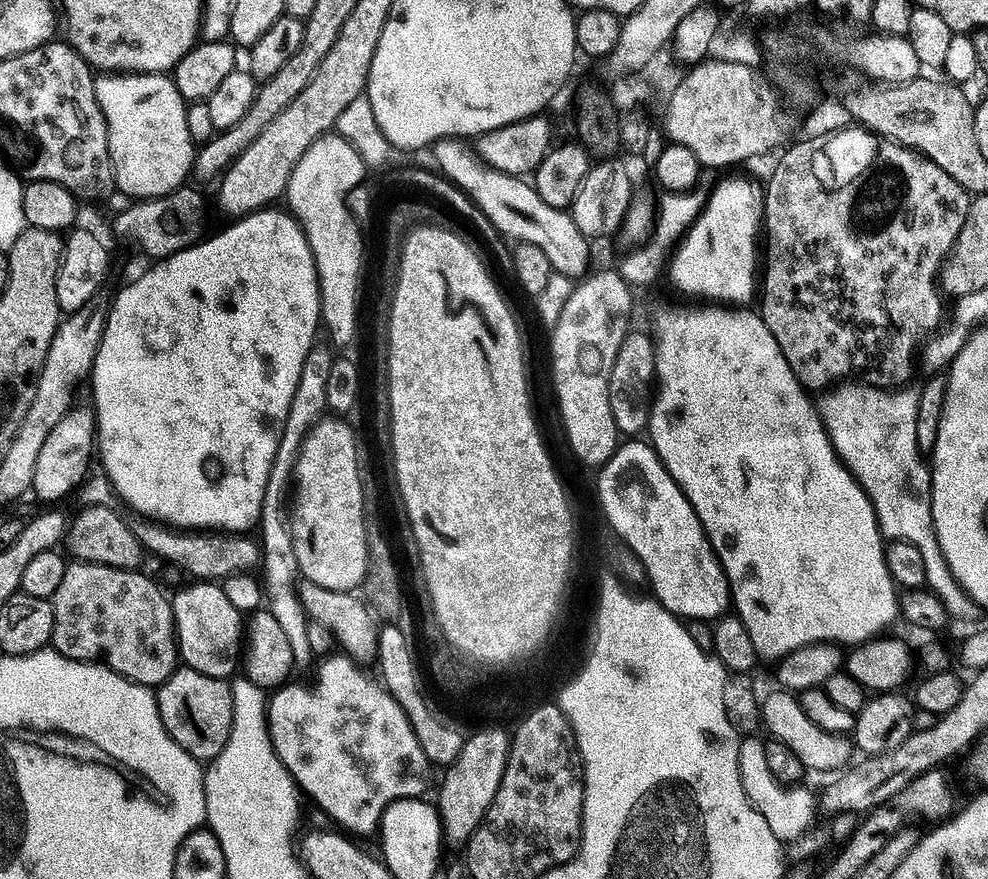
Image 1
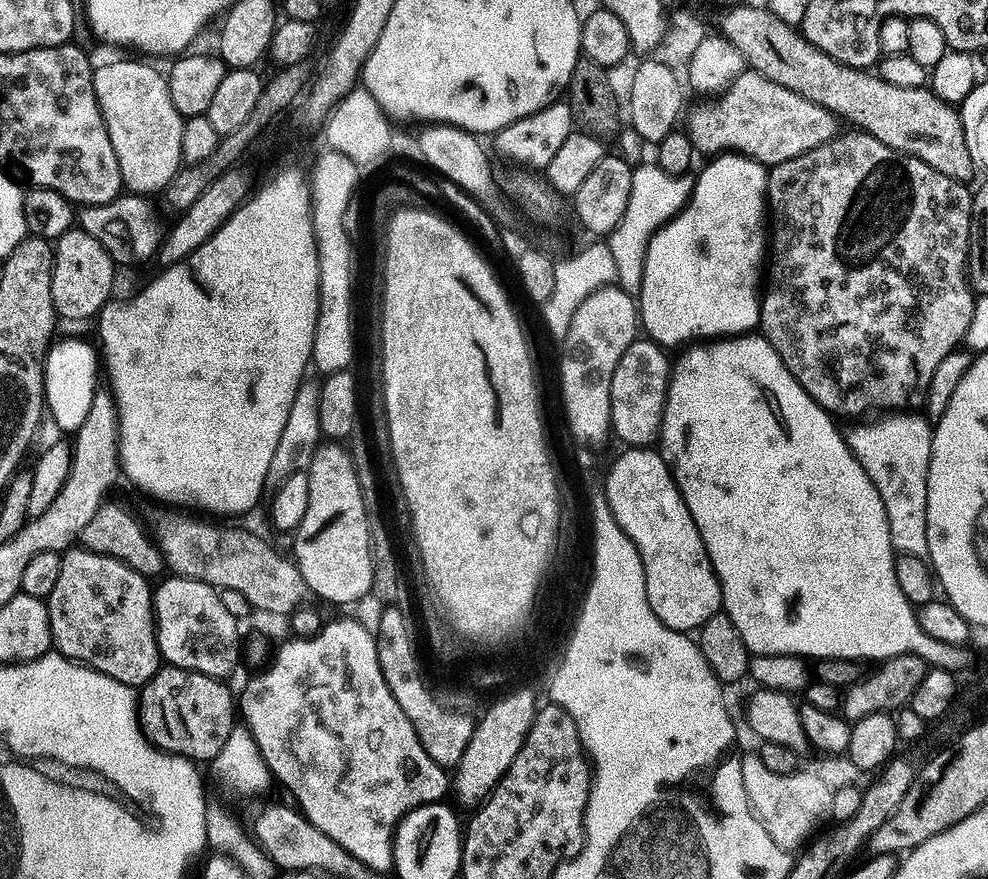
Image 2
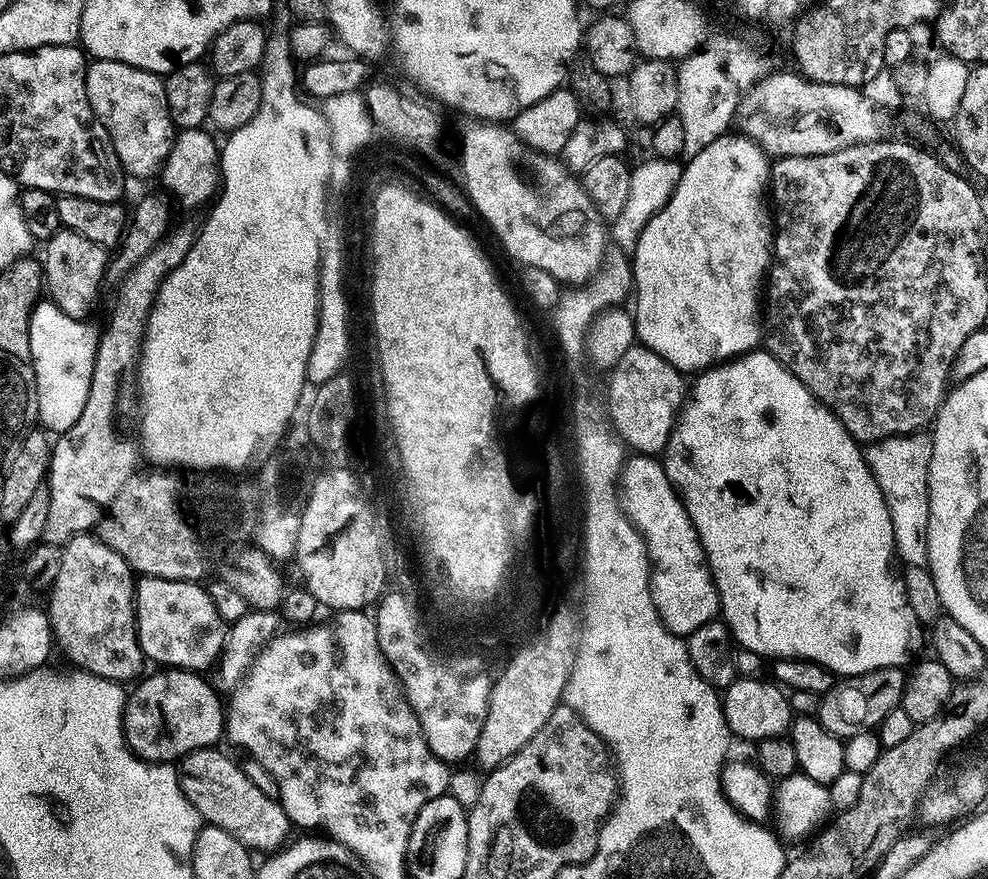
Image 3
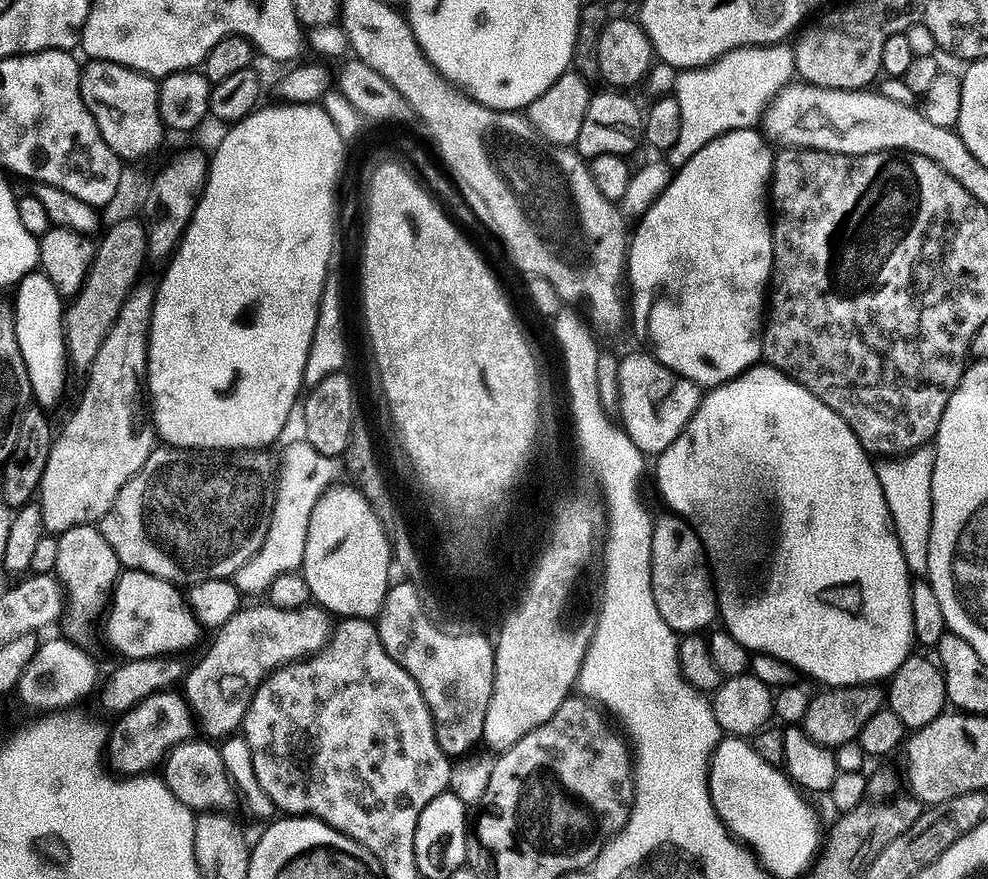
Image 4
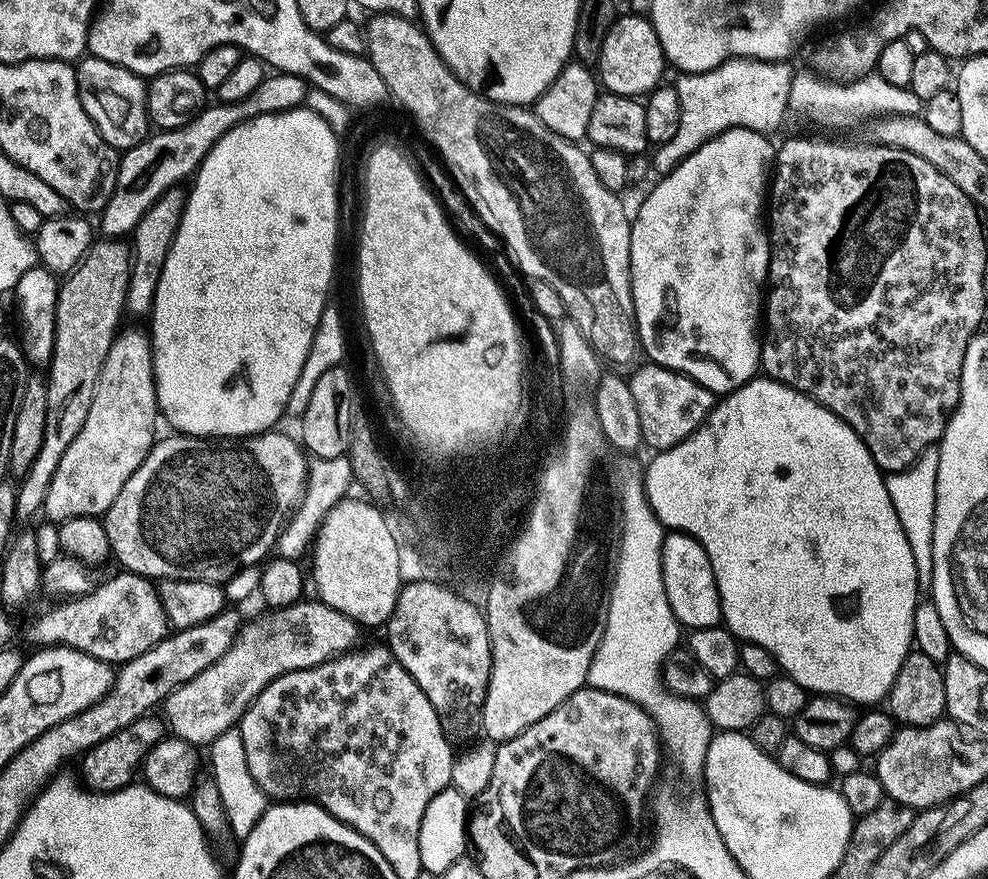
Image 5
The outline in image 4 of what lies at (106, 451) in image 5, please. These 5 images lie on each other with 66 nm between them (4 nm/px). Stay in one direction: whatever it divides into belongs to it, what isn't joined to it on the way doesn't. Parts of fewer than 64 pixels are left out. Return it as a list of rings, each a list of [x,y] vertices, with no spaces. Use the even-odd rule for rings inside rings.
[[[155,283],[136,285],[126,306],[122,306],[122,314],[118,314],[118,322],[102,342],[98,358],[94,358],[76,413],[69,418],[64,433],[57,435],[38,497],[40,507],[50,514],[51,535],[57,538],[78,526],[99,525],[120,491],[139,477],[142,466],[158,447],[146,407],[148,343],[157,291]]]

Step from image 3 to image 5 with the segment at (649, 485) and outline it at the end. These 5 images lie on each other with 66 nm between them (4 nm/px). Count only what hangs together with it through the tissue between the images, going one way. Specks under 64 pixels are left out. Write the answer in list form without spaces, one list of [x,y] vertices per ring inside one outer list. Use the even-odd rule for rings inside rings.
[[[684,532],[665,535],[662,550],[662,574],[664,586],[676,619],[685,629],[721,627],[724,611],[720,605],[718,582],[714,578],[714,566],[706,550],[693,536]]]

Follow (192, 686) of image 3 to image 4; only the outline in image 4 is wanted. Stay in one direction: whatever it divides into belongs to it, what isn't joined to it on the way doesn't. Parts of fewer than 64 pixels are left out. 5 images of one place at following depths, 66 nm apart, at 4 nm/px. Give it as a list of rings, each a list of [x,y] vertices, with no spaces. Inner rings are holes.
[[[179,691],[159,692],[123,713],[120,725],[111,729],[106,760],[113,773],[121,777],[142,776],[159,769],[175,748],[193,739],[198,720],[191,705]]]

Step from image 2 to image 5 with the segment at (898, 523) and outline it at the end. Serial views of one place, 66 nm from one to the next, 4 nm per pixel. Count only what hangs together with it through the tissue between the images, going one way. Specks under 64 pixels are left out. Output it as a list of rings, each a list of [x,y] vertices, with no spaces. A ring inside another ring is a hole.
[[[939,447],[926,450],[920,455],[920,461],[905,472],[894,472],[887,477],[890,502],[894,502],[894,510],[898,514],[898,522],[902,522],[902,530],[906,530],[906,542],[910,542],[910,551],[914,554],[914,566],[918,566],[918,582],[921,589],[932,587],[934,578],[934,526],[936,525],[936,507],[938,506],[938,466],[940,465]]]

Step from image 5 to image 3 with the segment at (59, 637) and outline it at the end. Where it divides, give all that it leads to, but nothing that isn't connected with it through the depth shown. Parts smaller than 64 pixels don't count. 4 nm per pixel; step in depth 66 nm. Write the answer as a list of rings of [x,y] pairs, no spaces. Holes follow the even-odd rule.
[[[141,579],[136,586],[136,629],[140,631],[140,645],[145,657],[165,669],[182,668],[189,672],[207,673],[220,663],[227,646],[229,625],[218,614],[207,587],[196,582],[170,582],[169,580]]]

